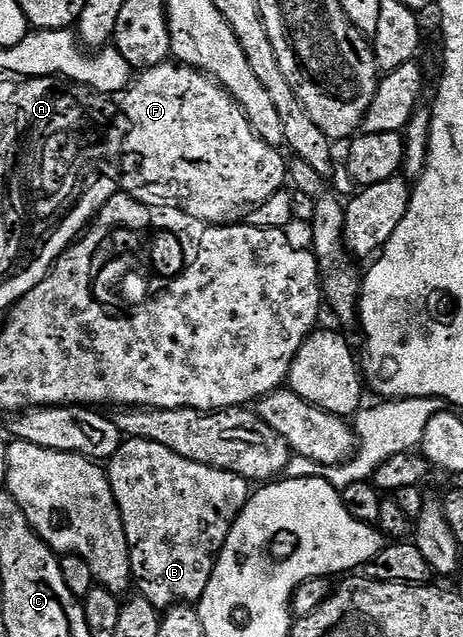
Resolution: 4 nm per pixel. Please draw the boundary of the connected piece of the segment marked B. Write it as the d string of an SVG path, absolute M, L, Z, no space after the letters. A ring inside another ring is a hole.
M136 437L124 440L106 462L105 468L125 527L127 546L131 552L131 575L138 596L149 599L149 603L160 611L166 611L173 605L197 603L205 595L205 587L209 587L215 560L219 558L239 512L247 506L252 486L237 473L193 463L177 455L177 451L161 447L161 443Z

